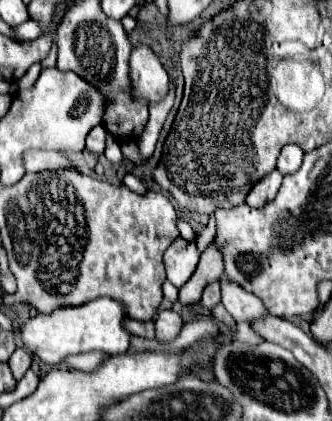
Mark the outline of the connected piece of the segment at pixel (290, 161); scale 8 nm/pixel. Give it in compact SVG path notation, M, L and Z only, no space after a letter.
M287 144L287 146L281 150L281 154L279 154L277 168L279 168L283 174L293 174L293 172L299 170L301 160L303 160L303 150L301 150L297 144Z

